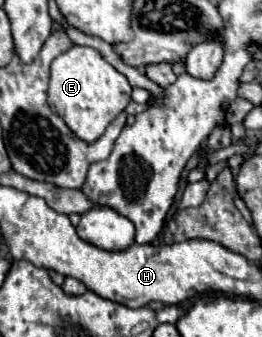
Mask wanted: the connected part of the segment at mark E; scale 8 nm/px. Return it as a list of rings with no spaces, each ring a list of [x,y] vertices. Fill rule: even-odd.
[[[73,46],[65,54],[57,56],[51,64],[47,100],[77,138],[95,142],[117,118],[117,114],[125,110],[127,102],[131,100],[131,84],[97,50]]]

